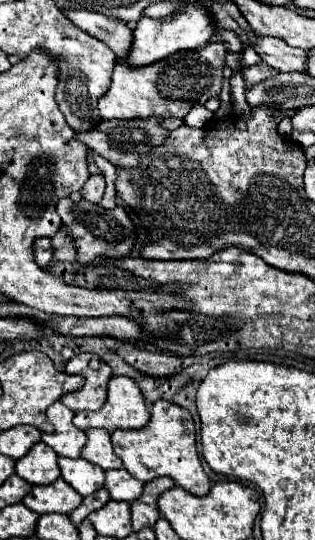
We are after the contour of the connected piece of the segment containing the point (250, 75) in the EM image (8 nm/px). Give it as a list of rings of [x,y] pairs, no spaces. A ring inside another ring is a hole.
[[[267,63],[261,65],[253,65],[241,68],[241,75],[245,79],[245,91],[249,91],[253,85],[257,85],[259,81],[265,81],[271,73],[275,73]]]

